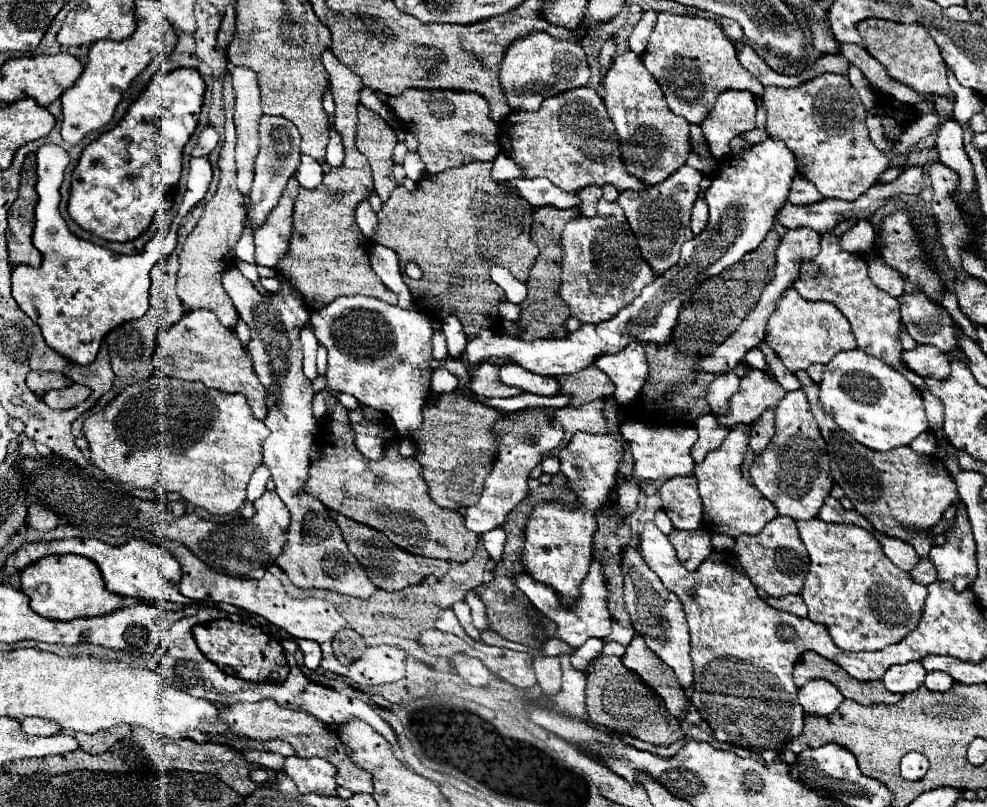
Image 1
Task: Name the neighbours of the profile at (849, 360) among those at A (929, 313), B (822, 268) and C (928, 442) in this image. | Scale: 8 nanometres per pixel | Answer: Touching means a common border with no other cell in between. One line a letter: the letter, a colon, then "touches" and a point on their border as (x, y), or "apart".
A: apart
B: touches (880, 359)
C: touches (916, 437)

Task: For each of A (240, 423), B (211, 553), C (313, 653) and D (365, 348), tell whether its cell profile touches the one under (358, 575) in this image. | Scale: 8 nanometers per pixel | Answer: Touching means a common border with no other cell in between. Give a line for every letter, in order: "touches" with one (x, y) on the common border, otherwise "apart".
A: touches (264, 439)
B: touches (288, 524)
C: apart
D: touches (312, 410)

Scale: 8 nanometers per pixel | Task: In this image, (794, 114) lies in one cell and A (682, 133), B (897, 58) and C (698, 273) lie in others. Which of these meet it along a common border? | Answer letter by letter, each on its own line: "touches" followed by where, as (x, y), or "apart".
A: apart
B: apart
C: touches (789, 148)

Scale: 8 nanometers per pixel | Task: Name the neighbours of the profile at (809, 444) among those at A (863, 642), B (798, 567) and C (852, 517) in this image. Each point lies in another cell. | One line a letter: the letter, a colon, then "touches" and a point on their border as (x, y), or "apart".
A: touches (806, 519)
B: touches (787, 516)
C: touches (821, 505)

